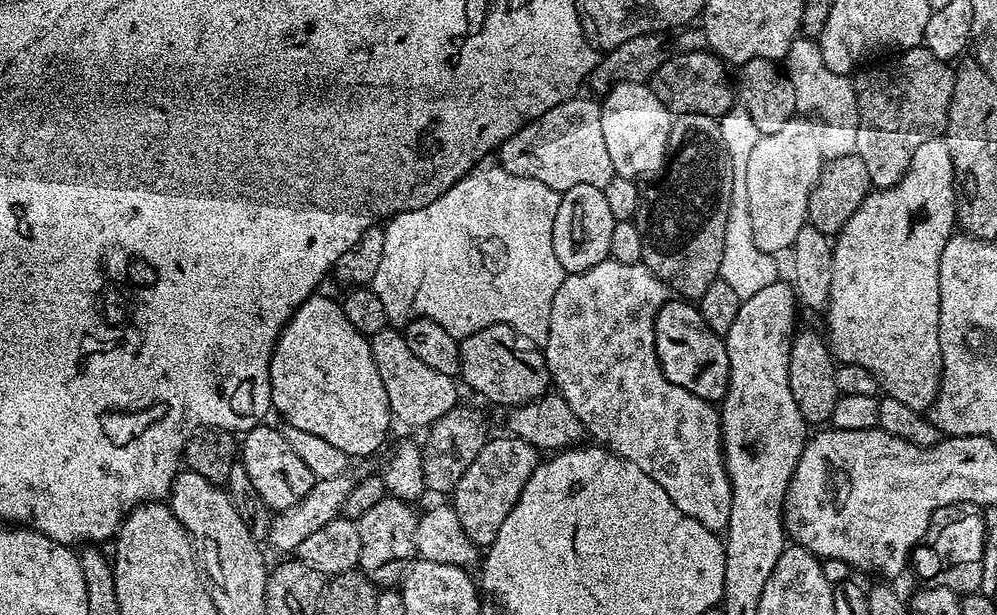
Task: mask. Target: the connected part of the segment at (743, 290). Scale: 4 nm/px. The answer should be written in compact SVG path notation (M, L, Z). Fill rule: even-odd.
M734 106L726 115L719 117L722 138L726 142L726 150L732 159L734 174L734 190L730 202L730 214L726 218L726 246L722 246L722 266L720 279L731 286L740 301L758 294L765 286L777 283L780 268L776 265L777 257L771 252L758 250L758 242L754 242L754 230L750 222L748 209L748 191L746 190L746 158L750 158L750 150L754 150L754 142L758 142L760 131L754 126L754 118L743 106Z

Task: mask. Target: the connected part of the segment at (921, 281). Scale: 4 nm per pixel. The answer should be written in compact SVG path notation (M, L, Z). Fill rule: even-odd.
M943 135L930 138L914 150L908 172L889 188L873 190L835 237L834 278L826 309L826 339L840 364L866 366L879 382L883 395L898 398L910 410L927 413L940 392L942 350L938 342L940 295L938 266L946 242L957 231L956 175Z

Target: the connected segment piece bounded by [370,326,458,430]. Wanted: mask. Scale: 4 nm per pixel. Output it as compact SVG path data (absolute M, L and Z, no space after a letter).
M386 326L371 336L370 343L374 366L378 366L382 386L386 386L386 398L390 398L390 410L399 423L401 420L412 428L424 430L458 404L455 384L457 381L446 374L438 374L438 370L426 366L426 362L421 362L411 352L410 346L406 346L403 331Z

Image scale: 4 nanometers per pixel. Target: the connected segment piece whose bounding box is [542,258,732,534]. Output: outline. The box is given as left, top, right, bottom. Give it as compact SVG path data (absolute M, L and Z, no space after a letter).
M606 259L598 262L598 266L590 266L590 270L582 270L565 275L562 286L558 286L558 294L554 294L554 306L550 306L550 330L548 340L542 345L544 361L548 363L548 372L552 375L552 384L559 396L578 414L585 433L593 436L597 445L603 446L608 451L626 458L626 462L634 462L638 470L643 470L670 494L670 502L682 510L690 518L702 522L706 530L717 534L723 533L730 522L730 510L732 509L732 483L728 477L728 471L724 465L724 443L722 442L722 430L720 429L720 413L715 403L698 398L690 394L690 390L682 390L682 386L674 386L662 374L662 366L658 362L656 343L654 342L654 326L656 315L665 300L669 299L669 289L656 275L642 262L639 264L627 264L614 259Z

